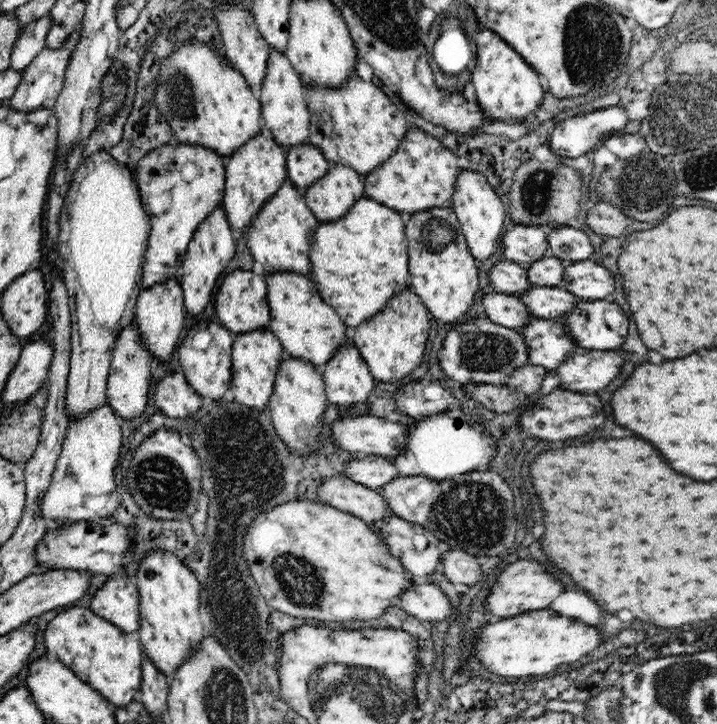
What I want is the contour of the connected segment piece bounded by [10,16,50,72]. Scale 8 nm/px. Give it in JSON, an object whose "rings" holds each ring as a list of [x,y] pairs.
{"rings":[[[48,16],[40,17],[22,28],[19,38],[12,42],[10,54],[12,69],[18,72],[26,70],[32,60],[45,49],[49,28]]]}

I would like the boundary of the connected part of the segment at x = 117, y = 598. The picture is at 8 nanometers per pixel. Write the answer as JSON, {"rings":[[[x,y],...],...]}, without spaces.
{"rings":[[[127,576],[116,580],[109,578],[107,583],[94,594],[90,609],[125,633],[130,634],[140,628],[139,588]]]}

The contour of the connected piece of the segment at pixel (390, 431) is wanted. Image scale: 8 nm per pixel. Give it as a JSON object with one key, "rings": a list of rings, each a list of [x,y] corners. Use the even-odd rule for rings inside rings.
{"rings":[[[356,413],[342,414],[341,417],[332,425],[333,438],[342,450],[347,450],[354,456],[378,455],[392,460],[407,449],[408,428],[398,422],[391,422],[386,417]]]}

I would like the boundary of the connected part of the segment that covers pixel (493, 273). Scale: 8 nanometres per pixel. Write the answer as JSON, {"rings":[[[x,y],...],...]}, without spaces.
{"rings":[[[505,258],[490,268],[488,276],[495,293],[516,296],[530,290],[533,286],[529,281],[526,268]]]}

